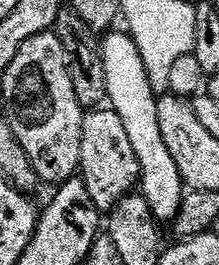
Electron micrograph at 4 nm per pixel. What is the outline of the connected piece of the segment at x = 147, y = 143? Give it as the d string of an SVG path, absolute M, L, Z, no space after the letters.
M111 30L101 40L100 50L104 81L108 81L106 98L109 110L120 117L120 122L128 133L128 141L136 152L136 161L140 161L140 194L148 201L155 220L162 225L169 224L178 216L184 184L180 169L176 169L176 161L172 161L172 153L168 153L168 145L164 145L164 133L160 133L159 96L154 94L146 66L140 57L140 49L136 49L136 41L125 30Z

